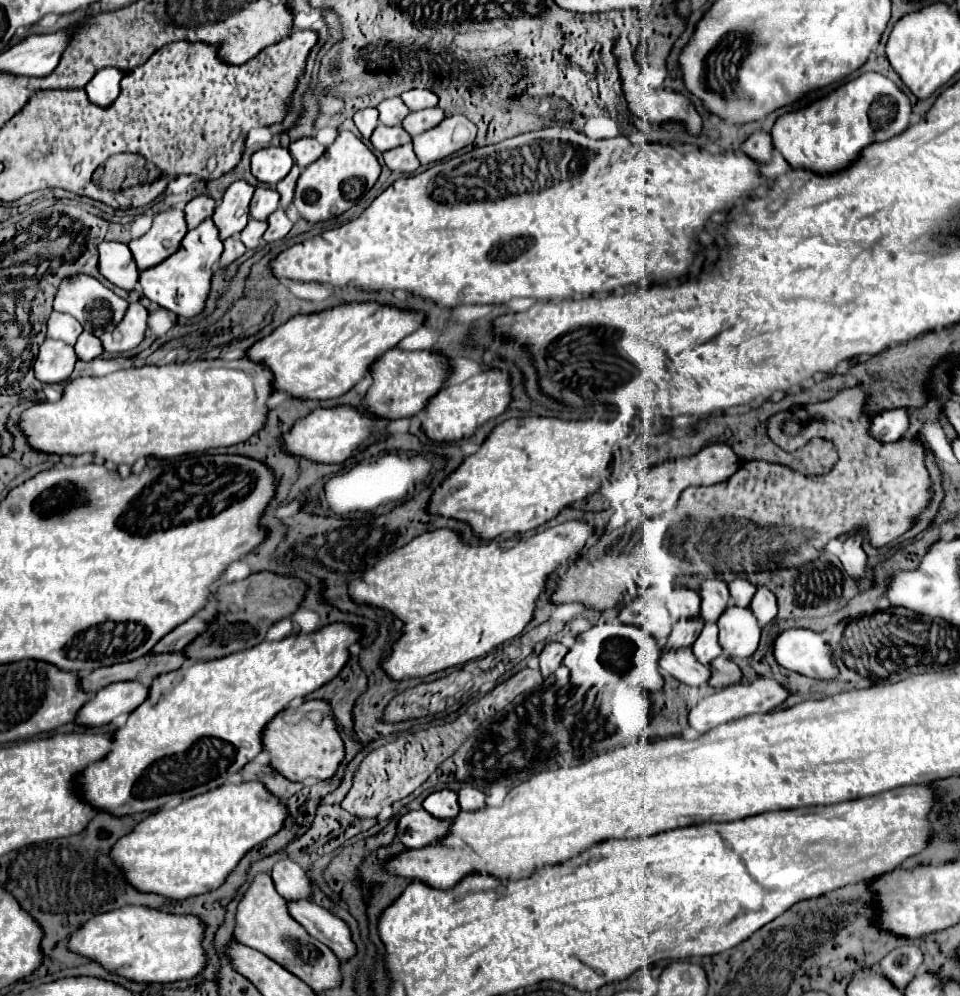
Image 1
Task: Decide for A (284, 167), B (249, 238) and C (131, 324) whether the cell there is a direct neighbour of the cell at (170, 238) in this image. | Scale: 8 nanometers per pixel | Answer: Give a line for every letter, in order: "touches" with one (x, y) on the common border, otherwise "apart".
A: apart
B: apart
C: apart

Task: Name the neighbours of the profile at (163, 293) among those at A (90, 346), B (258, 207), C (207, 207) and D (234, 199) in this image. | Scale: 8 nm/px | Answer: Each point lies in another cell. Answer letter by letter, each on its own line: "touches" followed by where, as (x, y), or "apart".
A: apart
B: apart
C: touches (200, 223)
D: touches (216, 228)

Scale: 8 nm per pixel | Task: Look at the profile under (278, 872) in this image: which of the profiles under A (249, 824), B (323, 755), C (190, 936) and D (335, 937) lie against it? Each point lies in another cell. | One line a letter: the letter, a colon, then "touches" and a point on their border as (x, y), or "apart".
A: apart
B: apart
C: apart
D: touches (298, 900)

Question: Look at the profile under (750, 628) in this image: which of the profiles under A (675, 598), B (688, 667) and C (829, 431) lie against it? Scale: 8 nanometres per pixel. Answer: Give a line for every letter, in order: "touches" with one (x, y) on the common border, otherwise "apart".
A: apart
B: apart
C: apart

